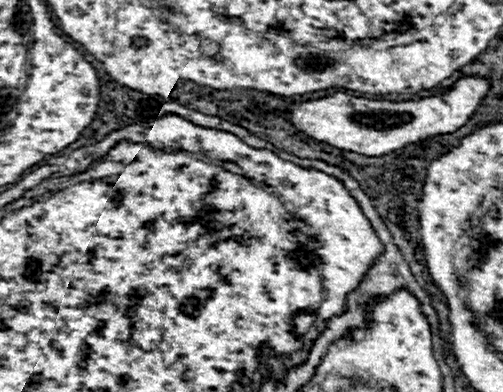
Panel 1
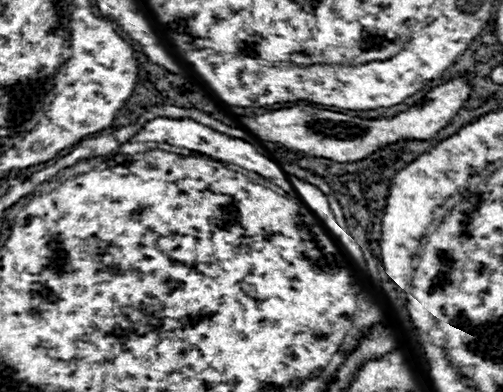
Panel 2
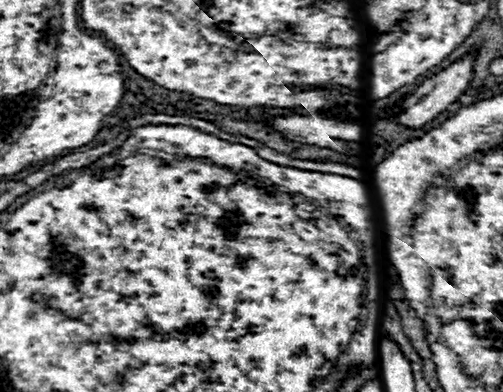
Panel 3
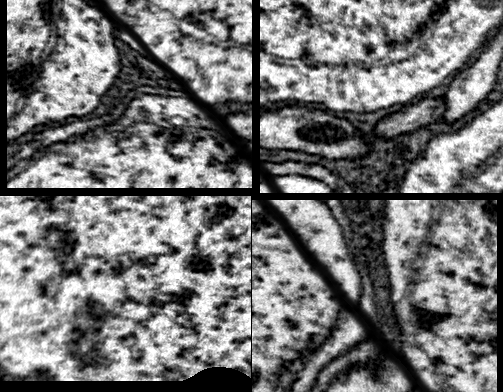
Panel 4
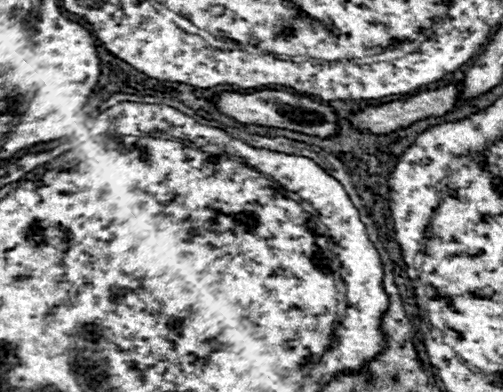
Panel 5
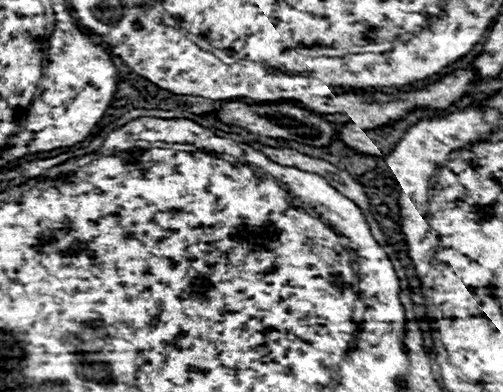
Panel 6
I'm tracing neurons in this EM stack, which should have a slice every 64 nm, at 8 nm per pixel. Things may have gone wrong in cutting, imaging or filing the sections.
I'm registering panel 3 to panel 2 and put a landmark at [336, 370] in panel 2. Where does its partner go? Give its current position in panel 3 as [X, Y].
[324, 386]

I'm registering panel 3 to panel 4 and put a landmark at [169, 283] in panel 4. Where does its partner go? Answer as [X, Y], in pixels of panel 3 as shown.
[184, 310]

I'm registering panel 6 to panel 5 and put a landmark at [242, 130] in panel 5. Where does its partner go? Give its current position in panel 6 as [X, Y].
[256, 144]

